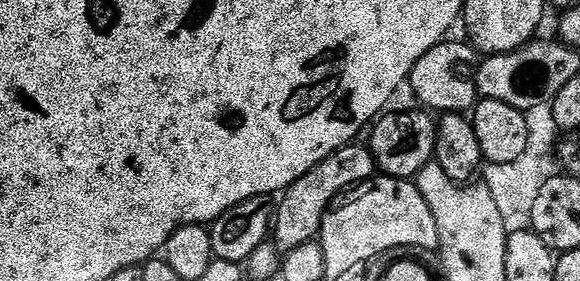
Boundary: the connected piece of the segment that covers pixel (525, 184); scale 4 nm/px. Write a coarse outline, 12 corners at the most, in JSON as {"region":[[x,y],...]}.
{"region":[[553,105],[526,110],[520,160],[487,163],[484,184],[507,235],[532,228],[536,199],[560,172]]}

